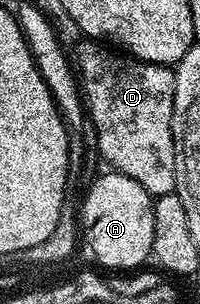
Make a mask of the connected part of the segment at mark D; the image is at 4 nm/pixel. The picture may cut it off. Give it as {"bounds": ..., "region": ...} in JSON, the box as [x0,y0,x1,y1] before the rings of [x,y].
{"bounds":[76,42,176,197],"region":[[[86,42],[86,45],[78,52],[76,56],[76,72],[80,77],[80,92],[84,97],[84,108],[88,113],[88,120],[94,123],[94,136],[98,139],[98,152],[107,160],[109,167],[115,172],[123,172],[128,178],[136,178],[144,190],[148,190],[151,197],[171,195],[176,189],[176,154],[174,153],[174,139],[172,138],[172,102],[174,101],[174,68],[165,64],[149,64],[143,60],[136,60],[129,54],[117,56],[109,47],[101,48],[101,43]]]}

